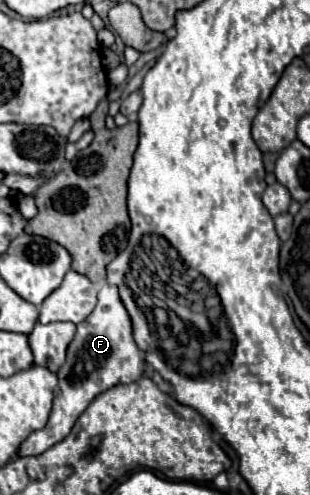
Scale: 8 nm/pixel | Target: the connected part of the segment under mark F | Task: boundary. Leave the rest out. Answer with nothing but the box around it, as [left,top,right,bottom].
[17,284,145,456]

